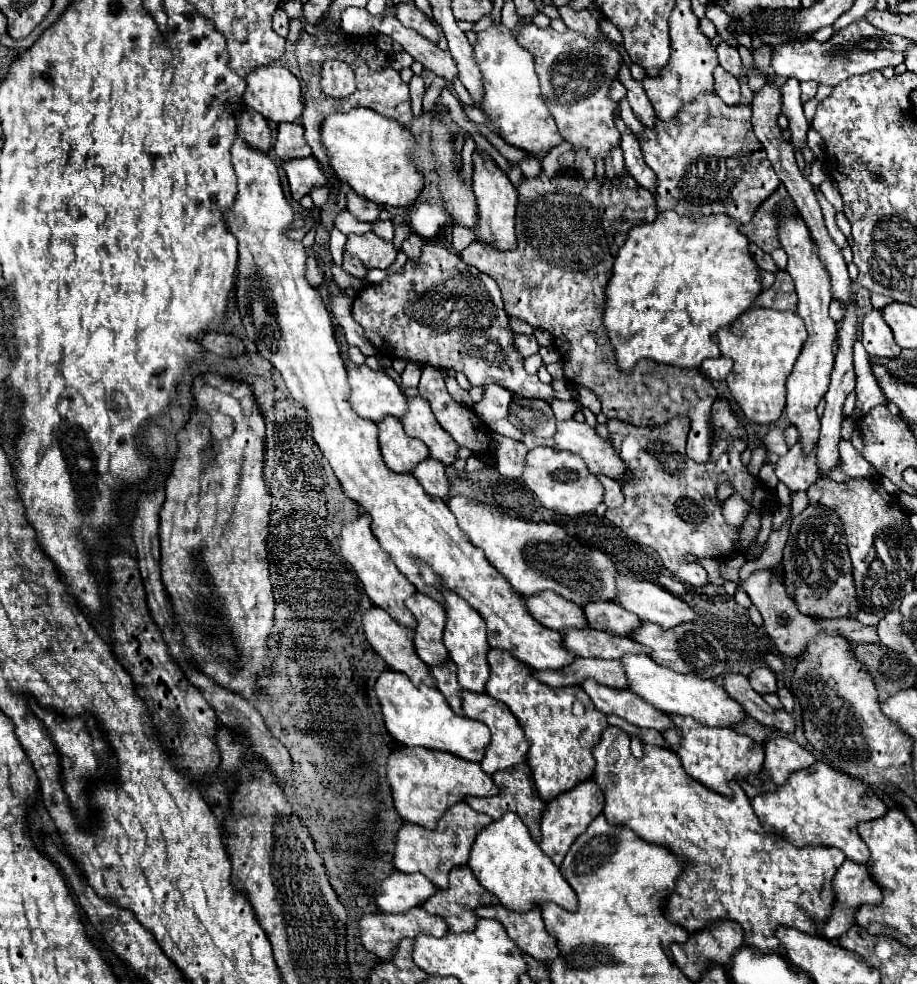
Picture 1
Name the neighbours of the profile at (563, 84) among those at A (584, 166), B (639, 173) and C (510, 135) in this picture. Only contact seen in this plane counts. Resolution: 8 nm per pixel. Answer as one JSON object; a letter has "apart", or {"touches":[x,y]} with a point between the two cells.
{"A":{"touches":[587,151]},"B":{"touches":[617,129]},"C":{"touches":[540,87]}}

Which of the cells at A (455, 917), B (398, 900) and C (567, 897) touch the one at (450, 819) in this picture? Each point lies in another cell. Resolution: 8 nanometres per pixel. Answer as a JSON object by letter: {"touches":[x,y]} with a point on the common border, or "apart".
{"A":{"touches":[448,876]},"B":{"touches":[422,874]},"C":{"touches":[474,841]}}

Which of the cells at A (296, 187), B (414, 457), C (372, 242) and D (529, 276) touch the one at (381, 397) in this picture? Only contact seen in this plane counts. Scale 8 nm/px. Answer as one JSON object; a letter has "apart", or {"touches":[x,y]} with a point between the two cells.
{"A":"apart","B":{"touches":[387,416]},"C":"apart","D":"apart"}

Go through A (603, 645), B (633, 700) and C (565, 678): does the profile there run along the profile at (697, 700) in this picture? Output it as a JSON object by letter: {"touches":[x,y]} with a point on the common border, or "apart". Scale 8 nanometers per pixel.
{"A":{"touches":[635,654]},"B":{"touches":[649,703]},"C":{"touches":[625,673]}}

